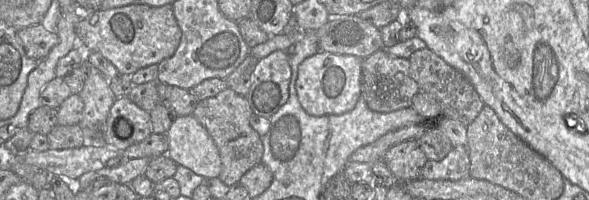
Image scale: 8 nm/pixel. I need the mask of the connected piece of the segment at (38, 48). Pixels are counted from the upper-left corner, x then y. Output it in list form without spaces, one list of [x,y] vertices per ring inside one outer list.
[[[41,24],[17,30],[17,37],[26,55],[37,62],[43,60],[58,43],[56,32],[46,30]]]

